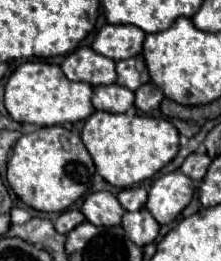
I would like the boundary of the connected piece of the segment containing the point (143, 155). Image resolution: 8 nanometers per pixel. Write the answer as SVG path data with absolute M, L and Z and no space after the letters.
M95 111L81 131L81 141L93 157L97 173L115 187L133 187L151 179L179 151L179 133L165 121L139 113L107 113Z

